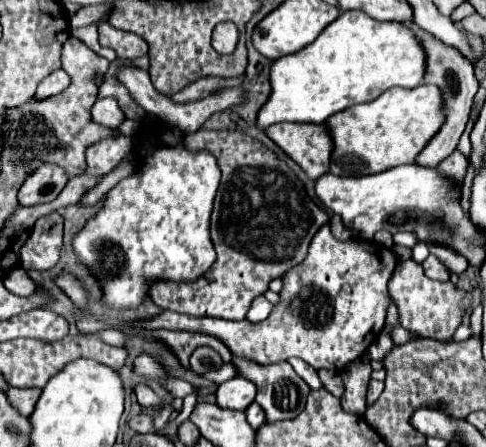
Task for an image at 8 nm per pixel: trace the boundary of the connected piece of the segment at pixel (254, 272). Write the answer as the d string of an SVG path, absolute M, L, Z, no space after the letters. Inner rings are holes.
M196 131L186 135L188 151L212 151L222 171L220 195L214 199L210 235L216 249L214 265L194 283L156 281L148 297L160 307L194 317L244 319L250 303L268 291L272 279L304 261L308 245L328 219L316 201L306 199L304 183L296 173L258 139L242 131Z

